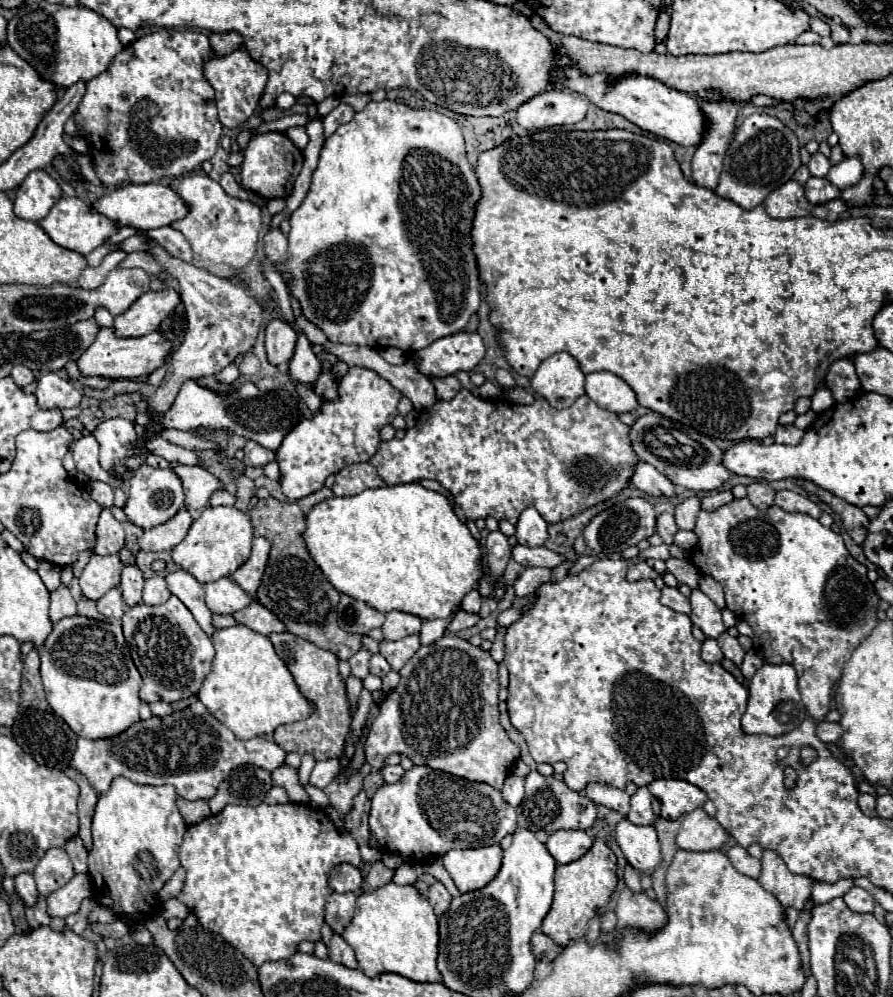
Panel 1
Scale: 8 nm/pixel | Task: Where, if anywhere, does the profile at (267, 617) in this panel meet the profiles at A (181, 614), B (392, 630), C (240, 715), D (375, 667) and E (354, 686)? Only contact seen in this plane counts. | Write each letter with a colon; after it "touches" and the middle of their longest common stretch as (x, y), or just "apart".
A: apart
B: apart
C: touches (253, 629)
D: apart
E: apart

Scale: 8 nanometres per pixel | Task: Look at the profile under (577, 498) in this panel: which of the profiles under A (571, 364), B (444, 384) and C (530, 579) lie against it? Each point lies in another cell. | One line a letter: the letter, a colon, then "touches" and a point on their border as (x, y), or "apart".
A: touches (559, 408)
B: touches (452, 398)
C: apart

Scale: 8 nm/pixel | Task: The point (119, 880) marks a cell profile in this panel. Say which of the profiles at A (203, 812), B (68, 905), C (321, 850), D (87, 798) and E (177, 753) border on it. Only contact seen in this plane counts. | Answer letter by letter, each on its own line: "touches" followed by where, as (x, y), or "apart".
A: touches (180, 812)
B: touches (92, 883)
C: touches (180, 846)
D: touches (91, 823)
E: touches (139, 783)

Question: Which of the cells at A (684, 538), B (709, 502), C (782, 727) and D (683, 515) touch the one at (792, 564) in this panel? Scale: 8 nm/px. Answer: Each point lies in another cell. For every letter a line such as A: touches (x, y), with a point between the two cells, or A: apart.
A: touches (697, 541)
B: touches (718, 508)
C: touches (797, 682)
D: touches (696, 520)

